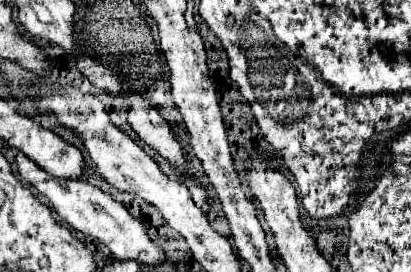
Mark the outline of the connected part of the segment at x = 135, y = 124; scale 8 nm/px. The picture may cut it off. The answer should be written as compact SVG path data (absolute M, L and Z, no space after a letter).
M126 95L126 99L130 107L128 123L136 135L186 175L186 159L180 143L170 131L170 125L156 113L150 101L144 101L140 95Z

